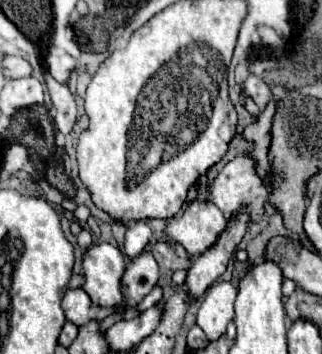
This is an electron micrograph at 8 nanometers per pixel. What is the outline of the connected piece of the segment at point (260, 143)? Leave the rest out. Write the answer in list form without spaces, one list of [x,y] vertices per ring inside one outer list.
[[[271,100],[267,108],[261,112],[261,116],[243,132],[243,136],[253,142],[253,158],[257,160],[257,172],[261,178],[265,178],[269,166],[269,124],[273,122],[273,114],[275,102]]]

